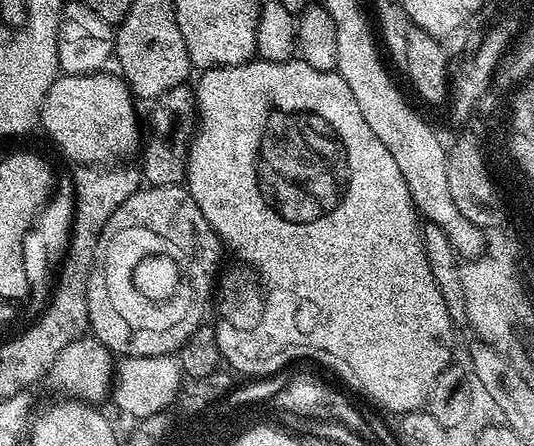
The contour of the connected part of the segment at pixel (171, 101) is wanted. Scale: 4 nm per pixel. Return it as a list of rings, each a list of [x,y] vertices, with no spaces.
[[[189,84],[172,87],[172,91],[164,91],[164,95],[153,98],[154,110],[150,113],[150,134],[145,134],[144,148],[141,150],[142,165],[140,172],[147,186],[151,185],[182,185],[186,180],[186,159],[192,134],[196,128],[196,93]]]

